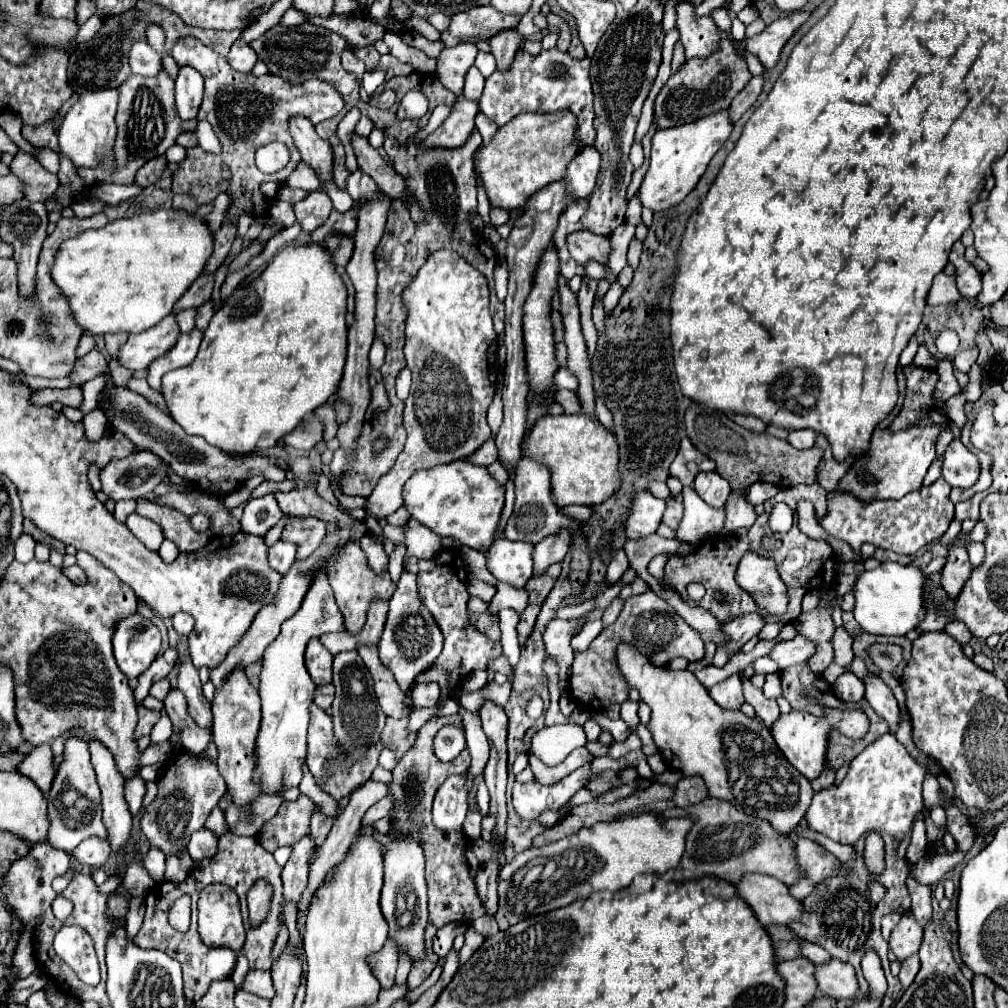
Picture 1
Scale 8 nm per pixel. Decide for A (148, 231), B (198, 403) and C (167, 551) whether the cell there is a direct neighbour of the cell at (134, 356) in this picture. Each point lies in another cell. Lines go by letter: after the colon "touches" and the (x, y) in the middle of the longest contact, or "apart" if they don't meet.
A: touches (150, 327)
B: apart
C: apart

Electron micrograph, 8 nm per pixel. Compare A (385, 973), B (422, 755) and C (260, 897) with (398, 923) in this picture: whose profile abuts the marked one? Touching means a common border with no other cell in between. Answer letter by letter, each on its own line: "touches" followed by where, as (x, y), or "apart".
A: touches (395, 945)
B: touches (421, 849)
C: apart

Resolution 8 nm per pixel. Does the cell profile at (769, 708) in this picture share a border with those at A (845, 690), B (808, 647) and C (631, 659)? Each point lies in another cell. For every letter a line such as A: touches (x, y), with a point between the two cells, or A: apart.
A: apart
B: apart
C: touches (763, 722)

